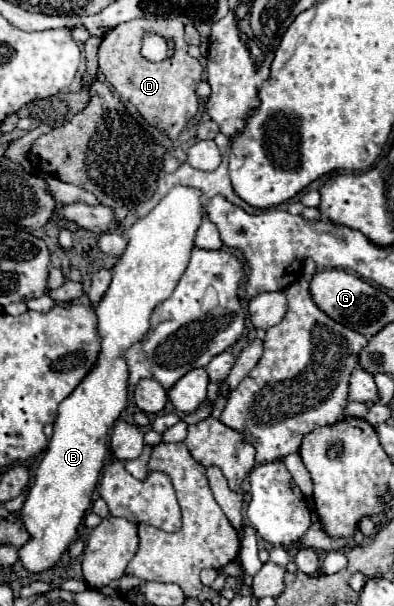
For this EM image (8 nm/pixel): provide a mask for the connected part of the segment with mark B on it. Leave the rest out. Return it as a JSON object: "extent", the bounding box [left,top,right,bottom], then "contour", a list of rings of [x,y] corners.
{"extent":[19,186,201,572],"contour":[[[177,186],[147,216],[139,218],[127,230],[129,244],[113,266],[113,280],[111,280],[105,296],[93,306],[95,314],[97,314],[97,334],[101,338],[101,350],[99,350],[97,362],[87,372],[87,376],[81,380],[81,384],[59,404],[53,438],[51,438],[49,448],[37,468],[35,482],[27,494],[27,500],[21,508],[21,520],[27,528],[27,532],[31,534],[31,540],[19,548],[19,558],[29,572],[43,572],[59,562],[61,554],[67,550],[71,540],[77,536],[77,528],[81,524],[81,518],[85,516],[85,510],[91,506],[91,494],[95,490],[99,472],[101,472],[105,456],[107,456],[109,426],[113,426],[113,422],[119,418],[119,414],[127,406],[129,366],[125,362],[125,352],[133,344],[137,344],[145,338],[145,332],[149,332],[149,316],[151,316],[153,308],[173,294],[181,274],[185,272],[185,268],[189,264],[195,232],[201,224],[199,196],[201,196],[201,192],[195,188]]]}

